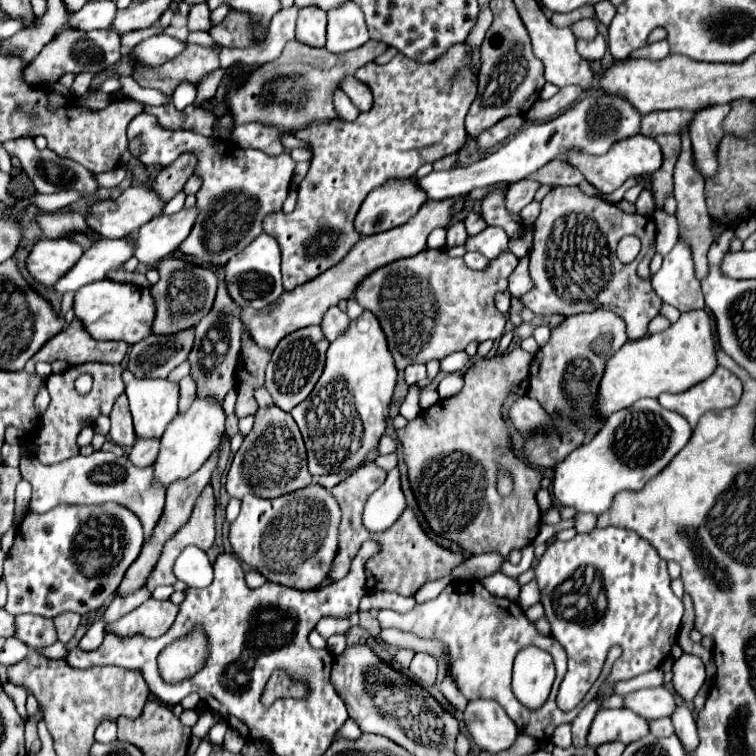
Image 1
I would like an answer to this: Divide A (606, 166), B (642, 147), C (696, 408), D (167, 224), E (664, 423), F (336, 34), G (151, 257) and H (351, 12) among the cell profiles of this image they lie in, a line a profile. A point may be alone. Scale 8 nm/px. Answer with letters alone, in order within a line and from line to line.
A B
C
D G
E
F H

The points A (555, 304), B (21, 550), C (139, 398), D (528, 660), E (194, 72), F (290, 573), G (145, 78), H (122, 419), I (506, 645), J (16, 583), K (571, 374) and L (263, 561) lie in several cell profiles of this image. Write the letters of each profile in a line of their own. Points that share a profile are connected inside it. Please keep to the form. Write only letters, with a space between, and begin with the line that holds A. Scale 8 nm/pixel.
A
B J
C
D
E G
F L
H
I
K

